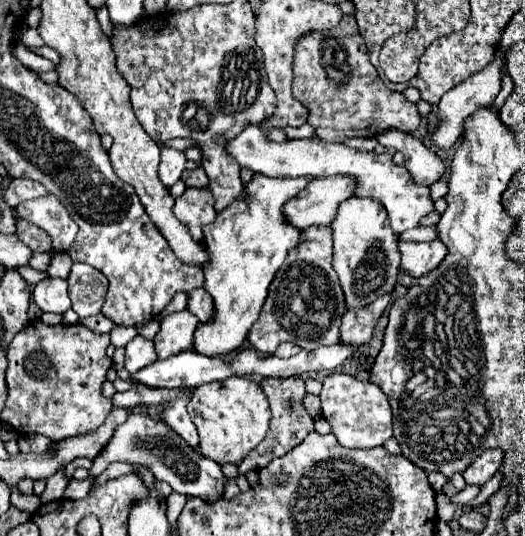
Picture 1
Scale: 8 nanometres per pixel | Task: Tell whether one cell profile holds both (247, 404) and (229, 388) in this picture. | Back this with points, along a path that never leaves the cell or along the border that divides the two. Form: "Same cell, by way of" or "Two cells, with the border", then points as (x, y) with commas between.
Same cell, by way of (239, 394)

